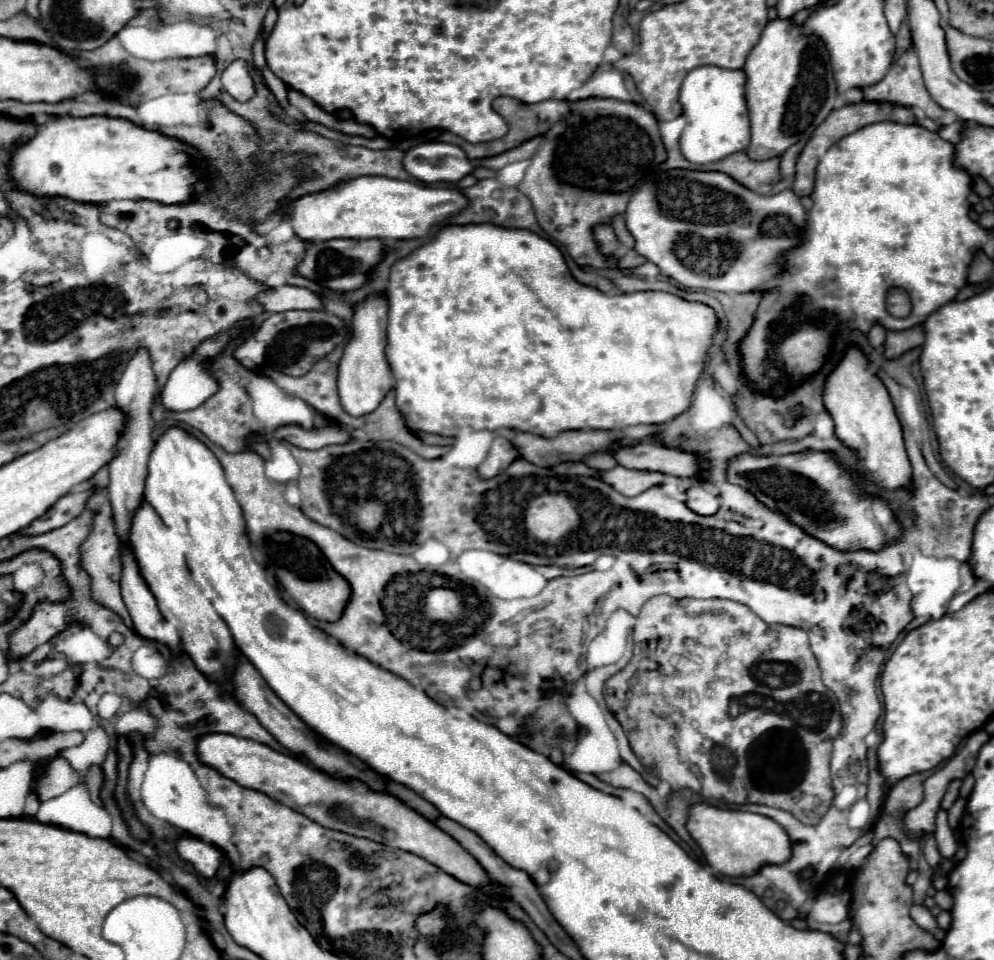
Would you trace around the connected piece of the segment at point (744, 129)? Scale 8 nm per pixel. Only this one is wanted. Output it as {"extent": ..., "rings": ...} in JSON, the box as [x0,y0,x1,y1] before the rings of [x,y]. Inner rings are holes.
{"extent":[680,66,750,164],"rings":[[[698,66],[694,68],[682,82],[682,88],[680,88],[680,104],[682,104],[682,116],[686,118],[686,126],[682,130],[682,136],[680,136],[680,152],[682,156],[692,162],[692,164],[708,164],[708,162],[716,162],[716,160],[722,160],[734,152],[746,152],[748,144],[750,144],[750,118],[746,114],[746,74],[744,70],[726,70],[726,68],[718,68],[718,66]]]}

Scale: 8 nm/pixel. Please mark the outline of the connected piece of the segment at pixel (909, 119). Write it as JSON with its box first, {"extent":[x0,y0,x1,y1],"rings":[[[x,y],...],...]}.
{"extent":[814,102,916,142],"rings":[[[858,102],[848,104],[838,110],[832,110],[830,116],[818,126],[814,136],[824,136],[832,142],[876,122],[898,122],[898,124],[914,124],[916,118],[910,108],[898,104],[884,104],[884,102]]]}

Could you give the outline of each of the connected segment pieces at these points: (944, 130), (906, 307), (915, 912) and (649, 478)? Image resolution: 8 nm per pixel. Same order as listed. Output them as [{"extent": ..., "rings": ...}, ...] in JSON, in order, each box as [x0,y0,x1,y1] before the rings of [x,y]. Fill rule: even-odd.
[{"extent":[938,122,962,144],"rings":[[[954,122],[954,124],[946,124],[938,130],[938,136],[956,144],[960,140],[960,130],[962,130],[962,122]]]},{"extent":[888,288,910,316],"rings":[[[894,288],[888,292],[888,310],[892,316],[900,316],[900,312],[910,312],[910,300],[900,298],[900,290]]]},{"extent":[910,904,944,940],"rings":[[[914,904],[914,906],[910,908],[910,916],[914,918],[914,922],[916,922],[920,928],[924,928],[924,930],[930,932],[930,934],[934,934],[938,940],[944,940],[944,932],[938,930],[936,920],[934,920],[934,916],[930,914],[930,910],[928,910],[926,906]]]},{"extent":[598,466,664,496],"rings":[[[614,466],[612,470],[598,470],[598,478],[602,482],[614,486],[614,490],[624,496],[636,496],[636,494],[660,484],[664,480],[664,474]]]}]

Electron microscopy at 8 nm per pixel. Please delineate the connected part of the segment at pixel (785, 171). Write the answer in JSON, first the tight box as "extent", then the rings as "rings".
{"extent":[780,142,804,178],"rings":[[[798,142],[798,146],[790,146],[790,150],[786,150],[780,156],[780,176],[782,178],[794,174],[794,162],[798,160],[798,154],[800,154],[802,146],[804,146],[804,142]]]}

